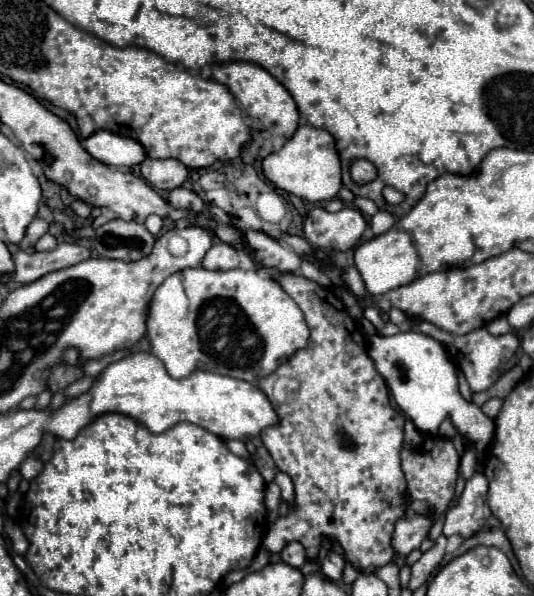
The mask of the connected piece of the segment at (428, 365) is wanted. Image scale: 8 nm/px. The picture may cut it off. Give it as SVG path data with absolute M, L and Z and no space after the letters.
M402 331L392 337L370 335L368 355L374 361L376 371L386 381L398 407L412 419L420 433L438 435L440 423L450 417L456 429L476 445L474 449L478 451L478 457L486 457L494 439L494 421L486 417L478 405L462 399L458 391L456 367L450 361L442 343L418 331Z

